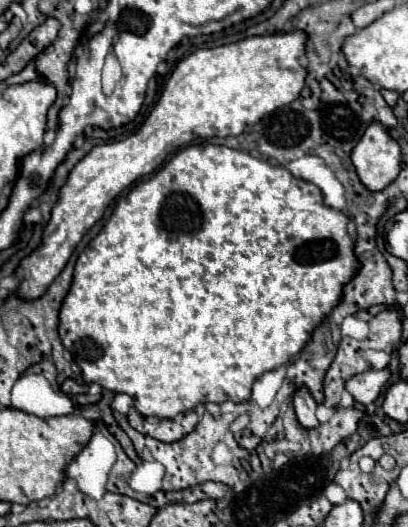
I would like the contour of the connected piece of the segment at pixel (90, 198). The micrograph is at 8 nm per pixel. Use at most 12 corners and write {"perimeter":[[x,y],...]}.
{"perimeter":[[303,30],[181,60],[141,130],[71,170],[17,268],[39,298],[127,186],[297,100]]}

